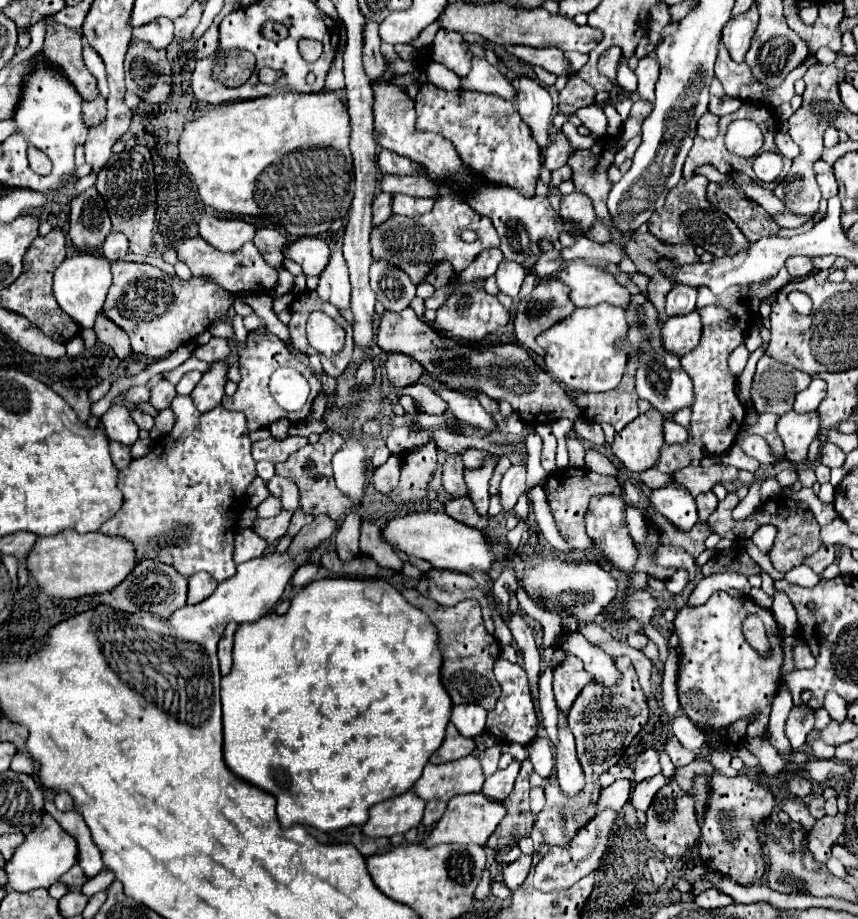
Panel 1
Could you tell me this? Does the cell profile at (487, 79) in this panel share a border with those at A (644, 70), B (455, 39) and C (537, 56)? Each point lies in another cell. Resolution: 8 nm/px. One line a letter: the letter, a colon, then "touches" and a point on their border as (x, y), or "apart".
A: apart
B: touches (471, 65)
C: apart

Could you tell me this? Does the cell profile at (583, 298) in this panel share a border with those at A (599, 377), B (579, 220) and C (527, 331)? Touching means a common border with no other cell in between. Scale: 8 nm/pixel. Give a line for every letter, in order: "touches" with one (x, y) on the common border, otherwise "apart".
A: touches (601, 303)
B: apart
C: touches (569, 290)

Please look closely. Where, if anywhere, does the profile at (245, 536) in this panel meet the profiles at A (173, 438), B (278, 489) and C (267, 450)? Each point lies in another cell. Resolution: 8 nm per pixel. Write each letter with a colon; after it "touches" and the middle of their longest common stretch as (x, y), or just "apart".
A: touches (234, 546)
B: apart
C: apart

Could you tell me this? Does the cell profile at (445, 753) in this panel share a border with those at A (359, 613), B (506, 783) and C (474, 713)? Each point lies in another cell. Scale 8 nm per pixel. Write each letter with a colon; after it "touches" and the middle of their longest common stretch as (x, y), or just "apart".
A: touches (440, 744)
B: apart
C: touches (460, 732)

